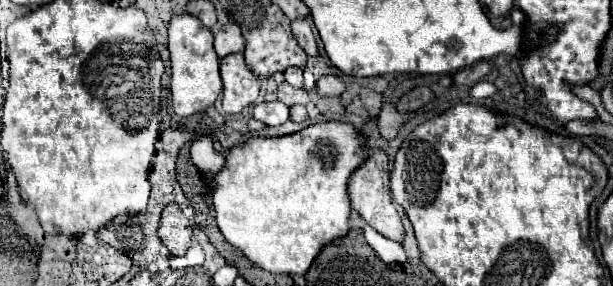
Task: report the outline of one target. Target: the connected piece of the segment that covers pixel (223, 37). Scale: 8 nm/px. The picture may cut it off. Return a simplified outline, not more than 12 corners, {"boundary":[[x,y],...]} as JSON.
{"boundary":[[226,23],[214,41],[226,57],[244,51],[244,37],[236,23]]}

